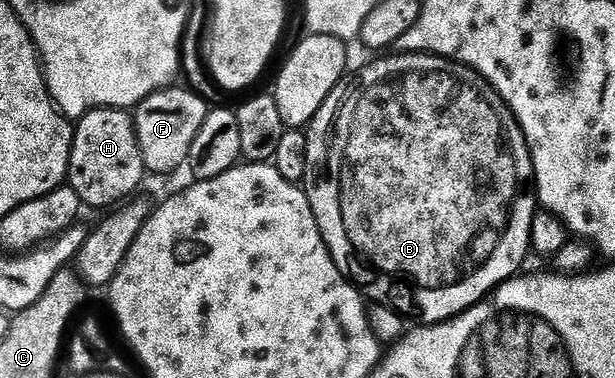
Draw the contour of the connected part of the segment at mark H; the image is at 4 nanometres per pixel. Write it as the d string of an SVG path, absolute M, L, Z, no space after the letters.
M98 107L87 111L72 132L72 152L68 166L67 186L78 193L81 204L112 209L135 196L140 182L146 178L140 146L136 140L136 124L127 110Z

